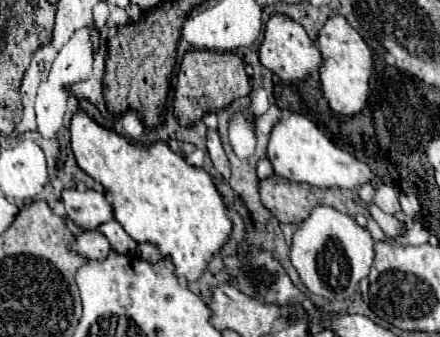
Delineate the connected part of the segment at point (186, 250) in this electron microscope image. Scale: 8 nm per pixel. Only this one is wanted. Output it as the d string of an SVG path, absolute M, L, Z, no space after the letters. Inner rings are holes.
M86 113L74 115L70 133L80 169L106 187L114 217L124 231L136 243L156 245L164 257L172 259L180 279L198 281L232 233L232 219L212 177L204 169L190 167L166 143L154 143L152 149L130 145L122 135L100 127Z

